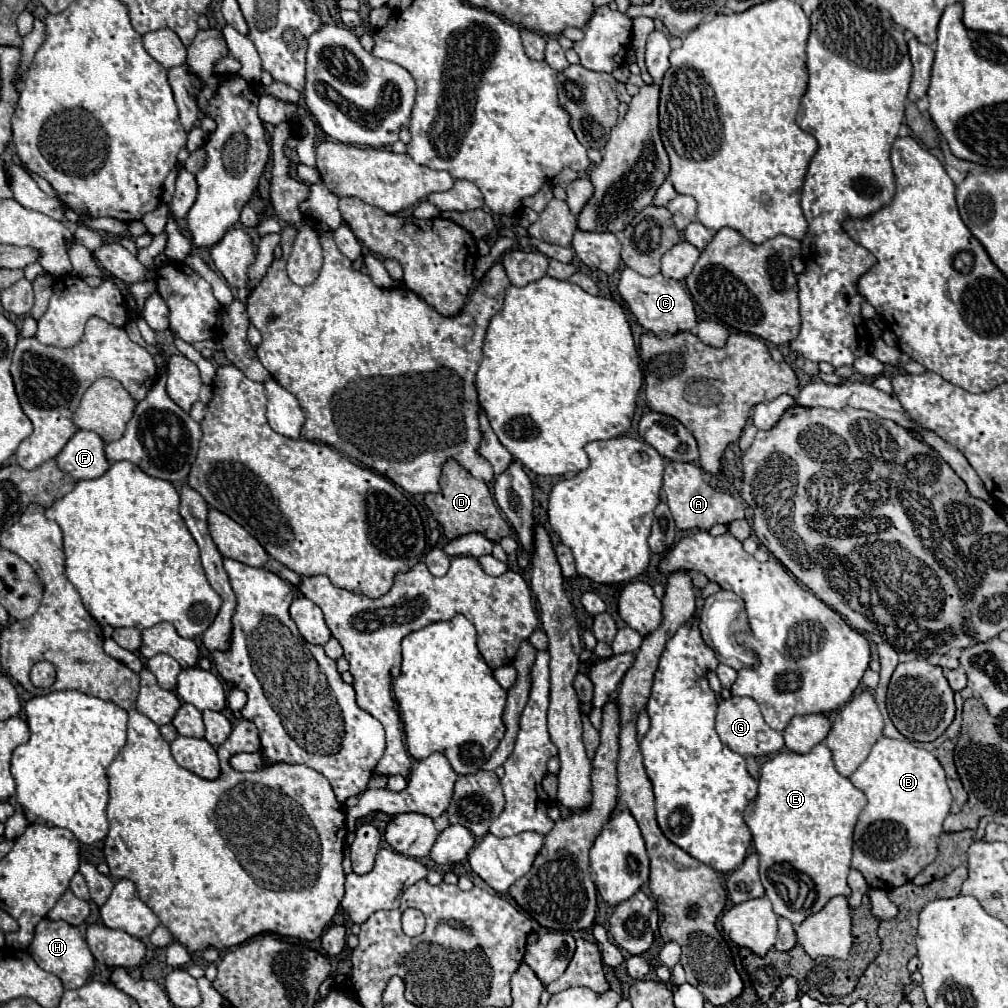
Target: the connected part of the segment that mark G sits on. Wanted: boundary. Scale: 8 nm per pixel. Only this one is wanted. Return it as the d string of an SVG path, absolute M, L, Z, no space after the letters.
M729 697L723 699L719 703L717 709L717 719L715 719L715 729L719 733L719 739L733 749L735 753L743 755L743 757L759 757L759 755L769 755L769 753L777 753L781 749L785 749L785 741L783 741L783 733L771 729L759 711L759 705L751 699L751 697Z

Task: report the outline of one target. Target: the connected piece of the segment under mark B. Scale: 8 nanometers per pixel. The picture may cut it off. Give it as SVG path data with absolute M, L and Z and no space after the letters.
M879 737L869 757L855 769L855 773L849 779L867 797L867 807L861 811L859 821L855 825L851 867L863 873L867 885L873 889L895 889L903 883L913 881L913 877L935 859L939 835L943 831L943 821L953 801L943 767L929 751L915 747L911 741Z

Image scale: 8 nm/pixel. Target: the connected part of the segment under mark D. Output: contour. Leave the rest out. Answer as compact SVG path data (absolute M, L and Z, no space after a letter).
M449 459L443 465L439 485L441 485L439 493L427 493L425 495L425 505L431 509L433 517L439 521L439 525L443 529L443 535L449 541L453 541L453 539L457 539L465 533L481 533L489 541L499 543L503 537L513 535L509 523L501 515L501 511L499 511L499 507L497 507L497 503L495 503L485 481L473 477L469 471L461 469L455 461Z

